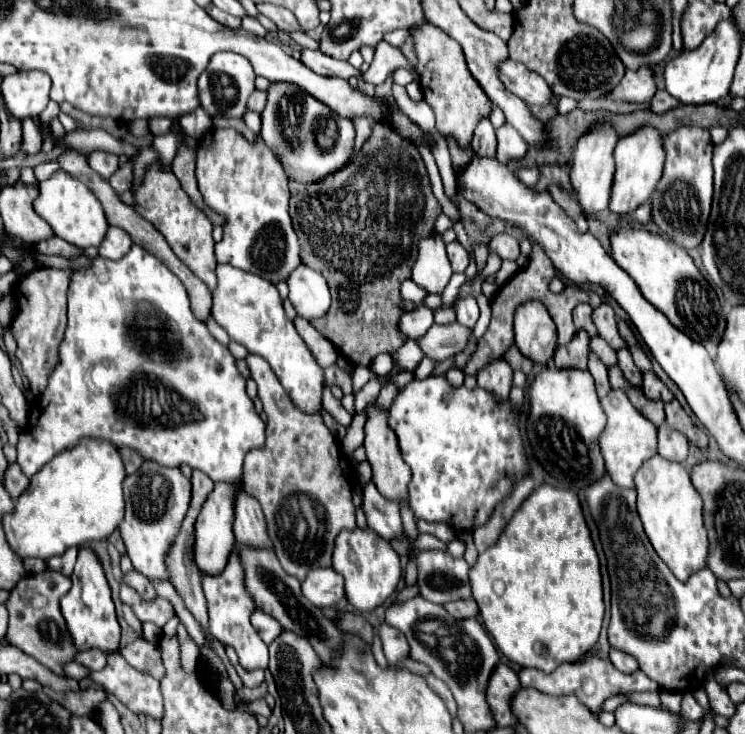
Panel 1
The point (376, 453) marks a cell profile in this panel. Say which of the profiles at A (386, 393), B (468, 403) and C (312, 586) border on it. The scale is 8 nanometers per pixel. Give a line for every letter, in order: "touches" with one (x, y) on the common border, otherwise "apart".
A: touches (380, 406)
B: touches (400, 452)
C: apart

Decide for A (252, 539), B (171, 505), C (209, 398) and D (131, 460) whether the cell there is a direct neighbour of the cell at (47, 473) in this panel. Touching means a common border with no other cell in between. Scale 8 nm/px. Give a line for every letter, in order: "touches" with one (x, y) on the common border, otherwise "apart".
A: apart
B: touches (123, 501)
C: touches (75, 446)
D: touches (122, 462)

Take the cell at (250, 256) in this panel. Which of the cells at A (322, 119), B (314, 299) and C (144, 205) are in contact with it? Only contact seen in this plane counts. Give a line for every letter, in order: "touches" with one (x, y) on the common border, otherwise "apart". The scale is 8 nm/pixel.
A: touches (275, 155)
B: touches (293, 270)
C: touches (215, 254)

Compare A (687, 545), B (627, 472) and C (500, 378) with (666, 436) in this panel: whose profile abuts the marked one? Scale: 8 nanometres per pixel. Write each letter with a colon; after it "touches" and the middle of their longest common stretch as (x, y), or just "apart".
A: touches (669, 460)
B: touches (657, 439)
C: apart

